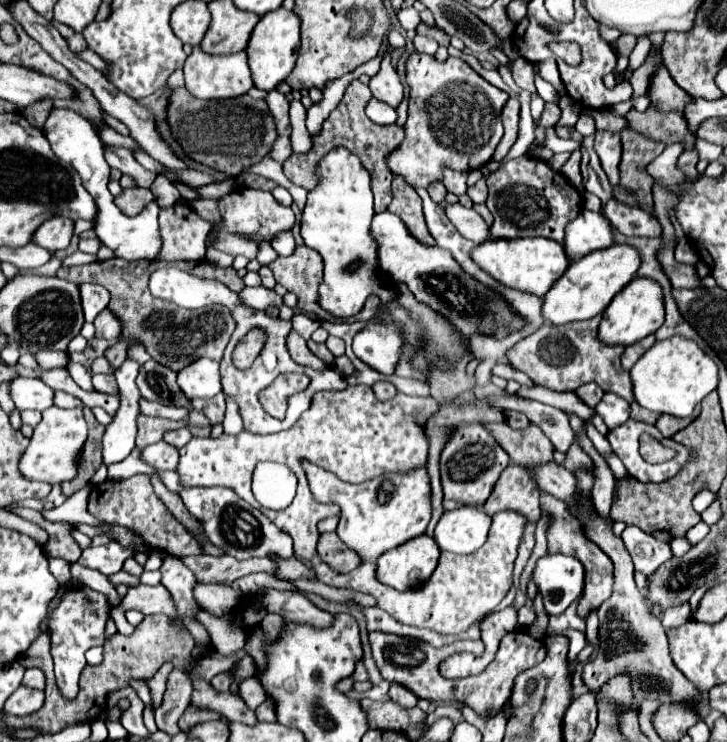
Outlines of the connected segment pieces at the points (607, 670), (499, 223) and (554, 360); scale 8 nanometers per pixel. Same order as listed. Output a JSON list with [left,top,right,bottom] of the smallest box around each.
[[583,513,709,719],[487,157,581,243],[509,317,633,401]]

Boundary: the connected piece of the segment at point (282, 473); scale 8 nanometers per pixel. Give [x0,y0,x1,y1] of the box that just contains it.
[253,463,297,511]

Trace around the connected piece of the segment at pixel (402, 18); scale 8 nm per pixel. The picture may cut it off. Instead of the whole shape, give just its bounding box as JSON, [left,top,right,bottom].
[397,7,421,31]

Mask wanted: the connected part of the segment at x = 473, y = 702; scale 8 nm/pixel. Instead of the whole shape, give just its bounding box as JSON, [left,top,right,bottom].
[369,631,547,719]

